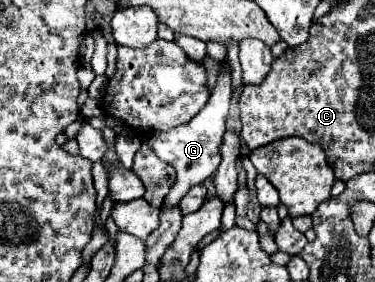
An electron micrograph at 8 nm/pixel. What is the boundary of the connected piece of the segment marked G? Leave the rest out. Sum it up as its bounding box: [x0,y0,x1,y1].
[145,59,233,205]

